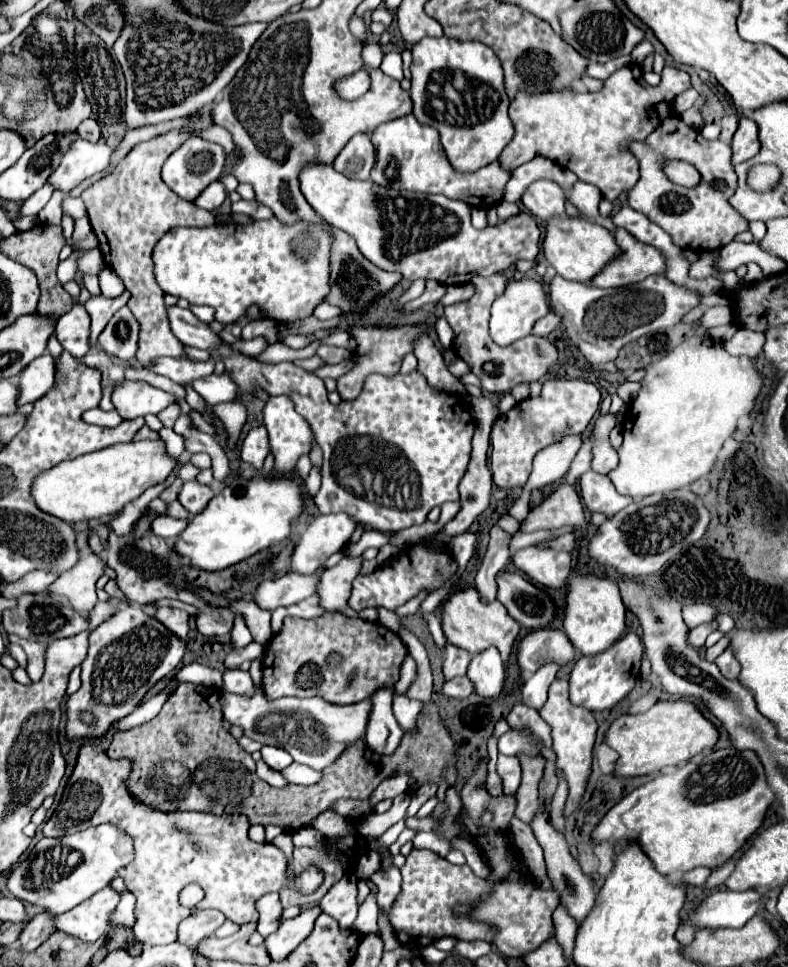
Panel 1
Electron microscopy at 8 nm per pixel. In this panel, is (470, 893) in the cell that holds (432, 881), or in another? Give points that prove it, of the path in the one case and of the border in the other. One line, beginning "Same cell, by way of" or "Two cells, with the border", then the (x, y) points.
Same cell, by way of (437, 872), (468, 894)

